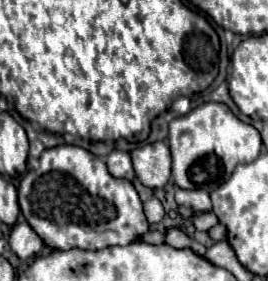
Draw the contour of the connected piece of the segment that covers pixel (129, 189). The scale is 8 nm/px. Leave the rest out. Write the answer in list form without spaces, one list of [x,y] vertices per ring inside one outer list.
[[[59,145],[45,149],[39,161],[39,169],[23,177],[17,193],[25,221],[49,249],[99,251],[135,243],[149,231],[143,201],[135,187],[111,177],[105,163],[93,153],[75,145]]]

